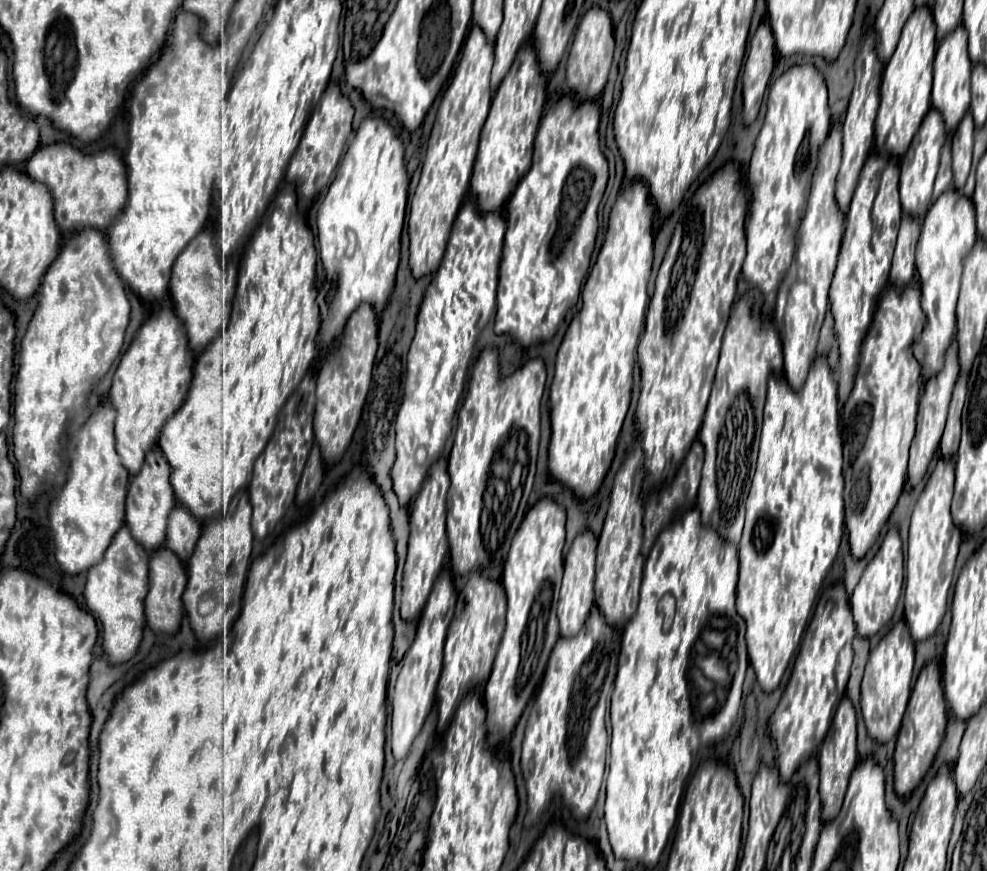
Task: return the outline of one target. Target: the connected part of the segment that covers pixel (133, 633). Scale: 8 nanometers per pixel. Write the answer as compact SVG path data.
M123 525L115 533L103 559L89 571L83 595L91 613L95 613L101 621L103 649L111 663L123 663L131 659L139 647L145 625L143 599L147 593L147 561L149 553L141 547L141 543L133 539L127 525Z

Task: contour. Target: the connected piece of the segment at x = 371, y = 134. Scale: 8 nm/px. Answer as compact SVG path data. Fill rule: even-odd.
M365 119L337 165L335 179L317 211L319 257L327 271L328 283L336 283L335 295L328 303L328 315L322 320L319 331L327 345L341 335L345 319L361 303L371 303L377 313L385 307L399 265L399 239L407 185L409 175L405 169L401 139L383 119ZM345 235L355 237L349 241L349 247L345 247Z

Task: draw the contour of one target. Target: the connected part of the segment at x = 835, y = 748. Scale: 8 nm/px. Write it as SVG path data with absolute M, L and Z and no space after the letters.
M845 695L835 711L833 723L829 727L829 733L825 735L825 741L821 745L819 751L819 771L821 771L821 785L819 785L819 795L823 801L823 821L831 821L837 817L845 791L847 791L847 783L849 783L849 775L853 771L853 767L857 765L857 729L855 729L855 709L851 705L851 699Z

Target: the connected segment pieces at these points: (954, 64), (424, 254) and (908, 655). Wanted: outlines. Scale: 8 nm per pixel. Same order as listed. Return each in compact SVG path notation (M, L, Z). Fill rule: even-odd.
M959 25L955 31L951 31L939 43L937 53L935 53L935 67L933 67L931 101L933 101L933 109L937 109L943 115L943 121L947 125L949 135L957 129L957 123L963 119L963 115L971 103L969 73L971 73L971 61L967 57L967 35L965 35L963 25Z
M471 25L469 35L461 47L461 59L457 63L457 69L437 109L437 117L427 143L421 179L411 201L409 265L415 279L437 271L441 257L445 253L451 225L469 189L479 133L491 107L491 87L489 87L491 67L493 67L493 45L487 41L481 27Z
M905 621L895 623L891 631L879 641L879 645L869 653L865 677L861 683L861 709L869 735L879 743L895 739L901 727L907 699L911 695L913 657L915 657L915 643L909 635L909 627L905 625Z

